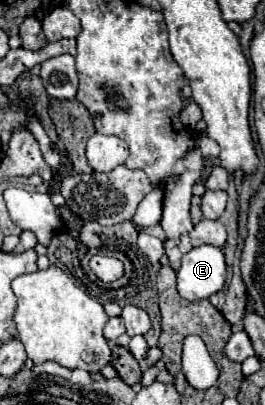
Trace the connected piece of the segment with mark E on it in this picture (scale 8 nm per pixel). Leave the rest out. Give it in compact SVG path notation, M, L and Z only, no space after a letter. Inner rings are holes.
M203 244L187 252L177 270L177 290L187 300L203 300L223 290L227 280L225 256L219 248Z

